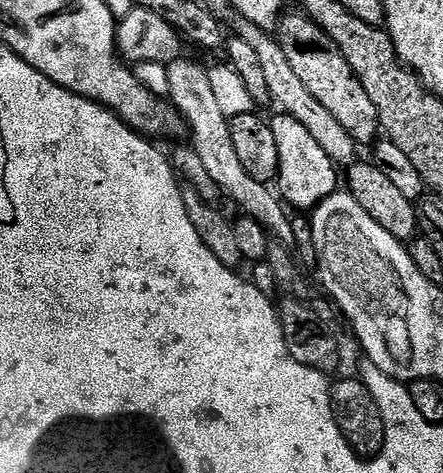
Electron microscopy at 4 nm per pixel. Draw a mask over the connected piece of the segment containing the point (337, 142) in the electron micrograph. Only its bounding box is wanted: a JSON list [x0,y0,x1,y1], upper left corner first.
[234,19,358,166]

